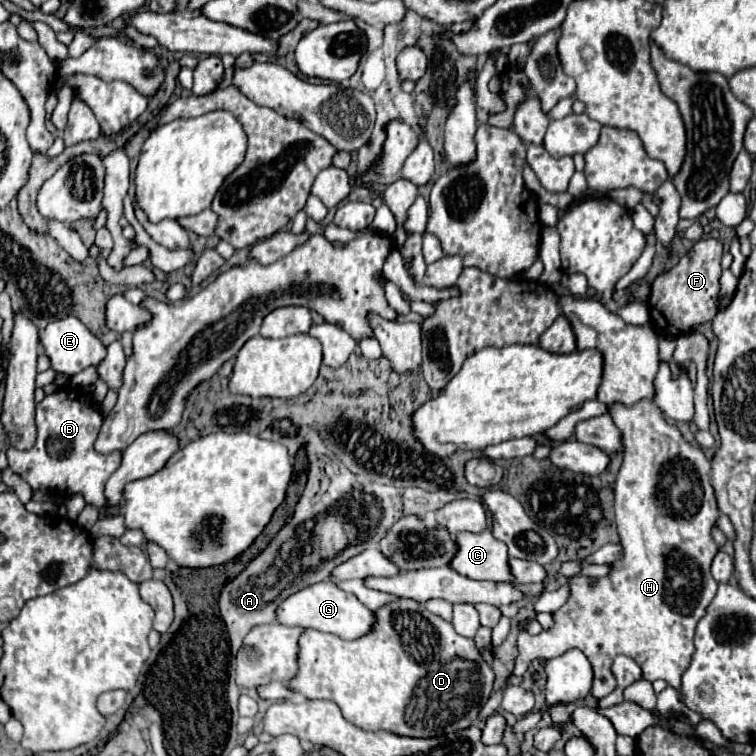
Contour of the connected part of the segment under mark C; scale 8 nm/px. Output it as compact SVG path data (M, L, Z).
M489 529L485 533L459 533L457 553L449 567L469 579L489 579L489 581L513 581L509 577L505 543L497 541Z

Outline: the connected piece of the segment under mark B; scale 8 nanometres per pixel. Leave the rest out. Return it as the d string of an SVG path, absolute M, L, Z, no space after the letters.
M59 389L51 395L45 395L41 403L37 403L35 411L35 423L37 423L37 441L33 449L29 451L17 451L13 447L7 449L9 467L27 481L33 489L51 491L59 495L75 495L81 493L87 503L97 505L101 517L105 515L117 515L119 509L105 509L105 495L103 487L109 475L119 467L121 453L109 453L99 455L93 449L93 443L97 439L97 433L101 429L103 417L99 407L93 403L93 399L87 397L83 391L75 389Z

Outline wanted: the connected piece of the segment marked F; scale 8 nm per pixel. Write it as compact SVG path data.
M701 239L693 249L679 259L675 267L655 277L649 297L651 321L659 333L667 333L667 325L699 325L717 315L717 295L721 277L723 245L719 239Z

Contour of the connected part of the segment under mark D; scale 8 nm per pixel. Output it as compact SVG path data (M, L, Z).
M397 599L393 605L385 605L375 613L377 613L377 625L373 627L373 633L369 633L365 637L359 637L355 641L343 641L341 637L331 635L331 633L305 629L305 633L299 639L299 673L289 683L289 687L295 693L299 693L299 695L303 695L307 699L331 699L331 701L335 701L339 705L343 717L349 723L353 723L355 727L363 729L363 731L389 731L389 733L395 733L395 735L401 735L401 737L431 739L431 737L441 737L441 735L447 735L447 733L453 733L453 731L459 731L459 729L467 729L477 719L481 707L489 699L489 695L493 691L493 679L495 679L495 675L491 671L491 665L487 661L481 661L481 655L477 653L473 641L467 639L467 637L457 635L451 623L447 623L441 617L429 613L421 603L417 603L413 599Z

